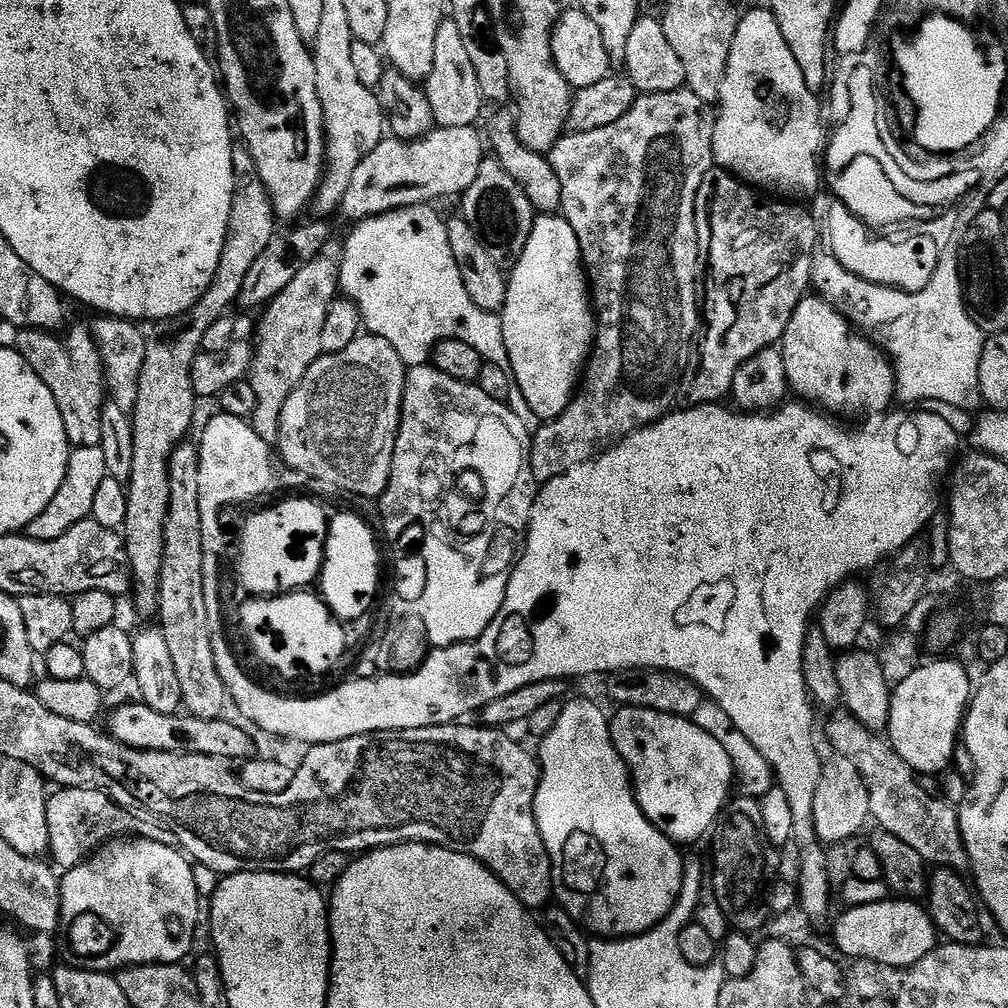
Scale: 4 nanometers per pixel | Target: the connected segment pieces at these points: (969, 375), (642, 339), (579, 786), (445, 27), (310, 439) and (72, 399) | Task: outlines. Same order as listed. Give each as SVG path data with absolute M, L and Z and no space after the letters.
M977 186L958 200L952 207L945 209L942 216L938 217L932 224L931 235L933 240L938 246L939 260L937 269L934 270L933 278L930 280L929 285L926 286L921 292L904 292L897 288L890 288L886 285L876 285L874 282L864 281L860 277L856 277L846 270L845 266L835 262L829 264L820 264L820 262L813 263L812 266L812 282L811 287L823 298L827 304L833 304L837 310L845 316L846 319L852 323L852 327L859 330L863 335L867 336L869 340L878 348L883 348L884 353L888 355L888 359L892 362L892 369L896 375L896 400L899 403L904 403L904 406L916 406L924 399L942 399L947 400L950 406L965 408L969 410L976 410L976 407L981 407L982 401L980 399L980 379L978 378L978 366L982 362L982 350L984 349L984 342L986 333L978 327L974 322L969 305L966 303L966 288L960 285L960 264L958 260L958 252L962 250L961 240L965 232L968 231L969 226L974 222L974 218L978 216L987 207L987 194L988 188L984 186Z
M687 86L673 92L650 92L637 95L630 110L610 125L601 126L585 132L569 131L561 135L550 153L552 169L558 174L558 186L562 188L559 211L565 220L574 226L574 234L578 234L580 258L584 261L584 271L590 285L590 295L596 313L596 339L592 345L592 355L582 373L582 379L576 389L570 406L556 420L541 423L535 429L530 440L530 471L533 481L552 480L558 474L578 466L582 462L592 460L612 447L625 436L637 432L645 424L653 424L673 407L672 399L678 396L680 379L684 376L686 362L690 358L690 350L694 343L696 329L700 323L698 311L698 265L701 263L700 236L696 232L696 195L698 186L702 186L702 178L713 167L712 126L709 109Z
M592 700L567 701L552 733L539 744L540 778L534 814L552 863L552 887L559 907L565 908L581 928L596 932L592 934L600 938L636 936L663 925L673 915L672 907L684 888L681 849L659 832L640 809L630 769L612 744L609 717L604 717L603 710Z
M450 18L441 20L438 26L438 36L434 38L434 68L430 70L427 80L423 81L422 87L430 98L433 121L439 127L470 127L477 123L482 105L478 74L474 74L470 54L466 54L458 22Z
M360 334L344 350L323 353L286 398L280 418L278 455L304 477L333 484L352 496L383 496L390 480L396 435L400 429L400 399L404 396L406 365L386 338Z
M87 327L72 328L59 340L56 334L42 328L25 328L15 333L14 347L25 362L46 382L58 410L62 414L62 426L66 426L66 438L72 448L94 448L100 442L100 415L106 403L104 363Z

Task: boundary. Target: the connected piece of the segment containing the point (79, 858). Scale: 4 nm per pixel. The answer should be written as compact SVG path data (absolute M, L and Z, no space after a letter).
M60 788L56 792L53 791L46 806L46 826L50 830L50 860L60 870L78 866L101 844L127 837L129 834L136 838L162 842L162 846L180 848L178 838L169 828L151 818L133 814L129 809L115 804L107 792L99 792L93 788Z

